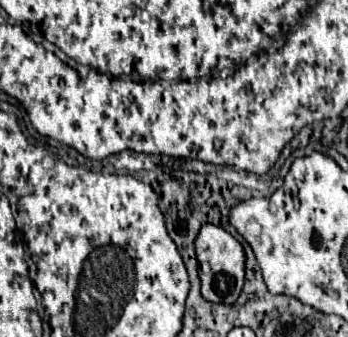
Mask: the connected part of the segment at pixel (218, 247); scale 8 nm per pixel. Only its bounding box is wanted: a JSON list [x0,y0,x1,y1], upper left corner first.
[196,223,246,303]

